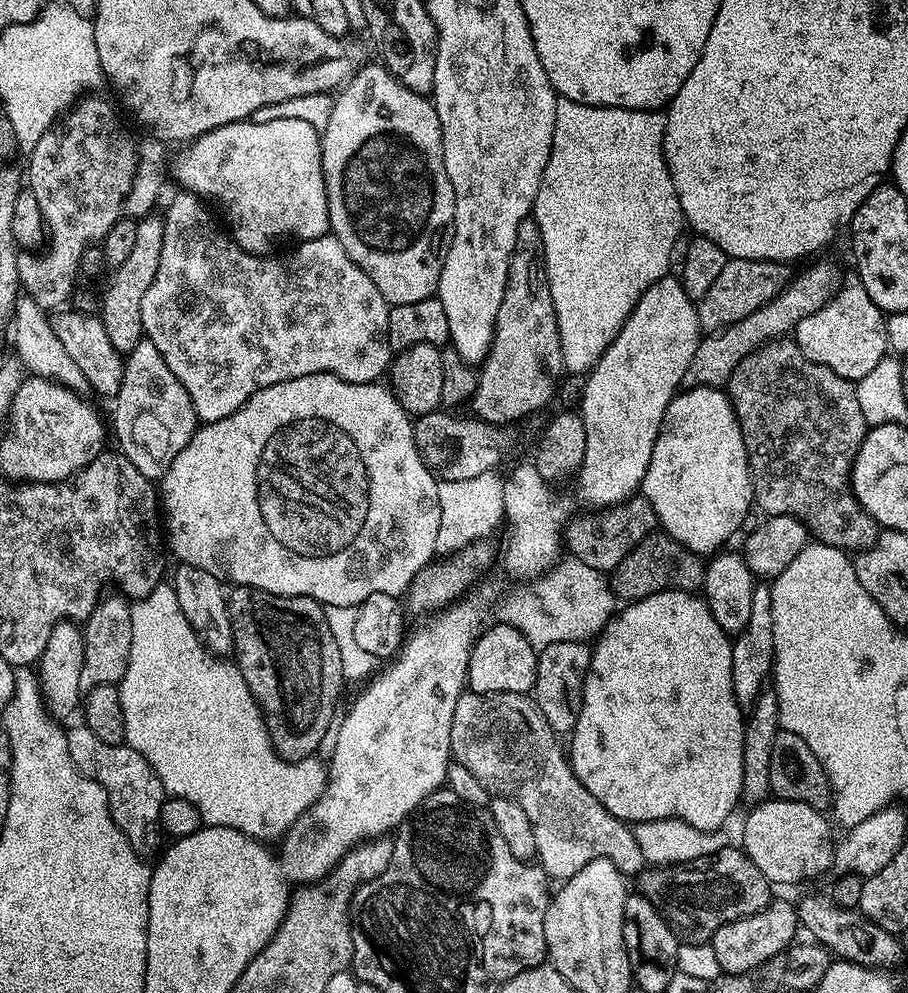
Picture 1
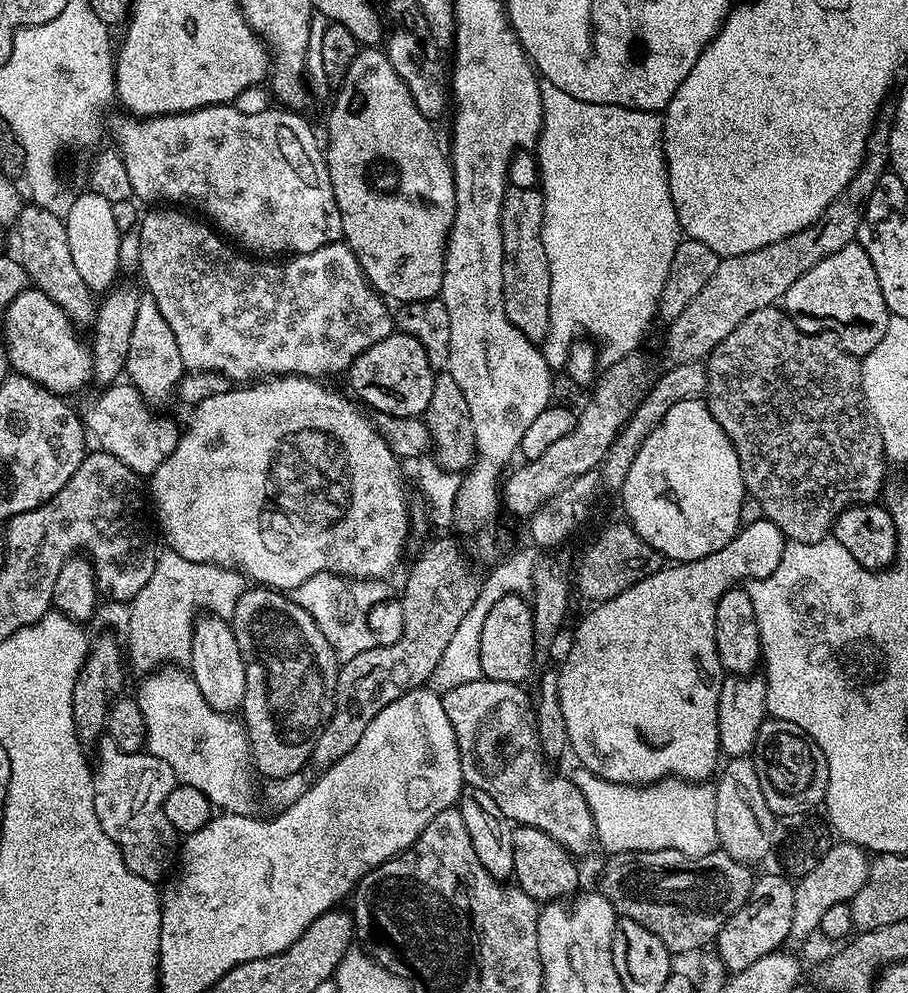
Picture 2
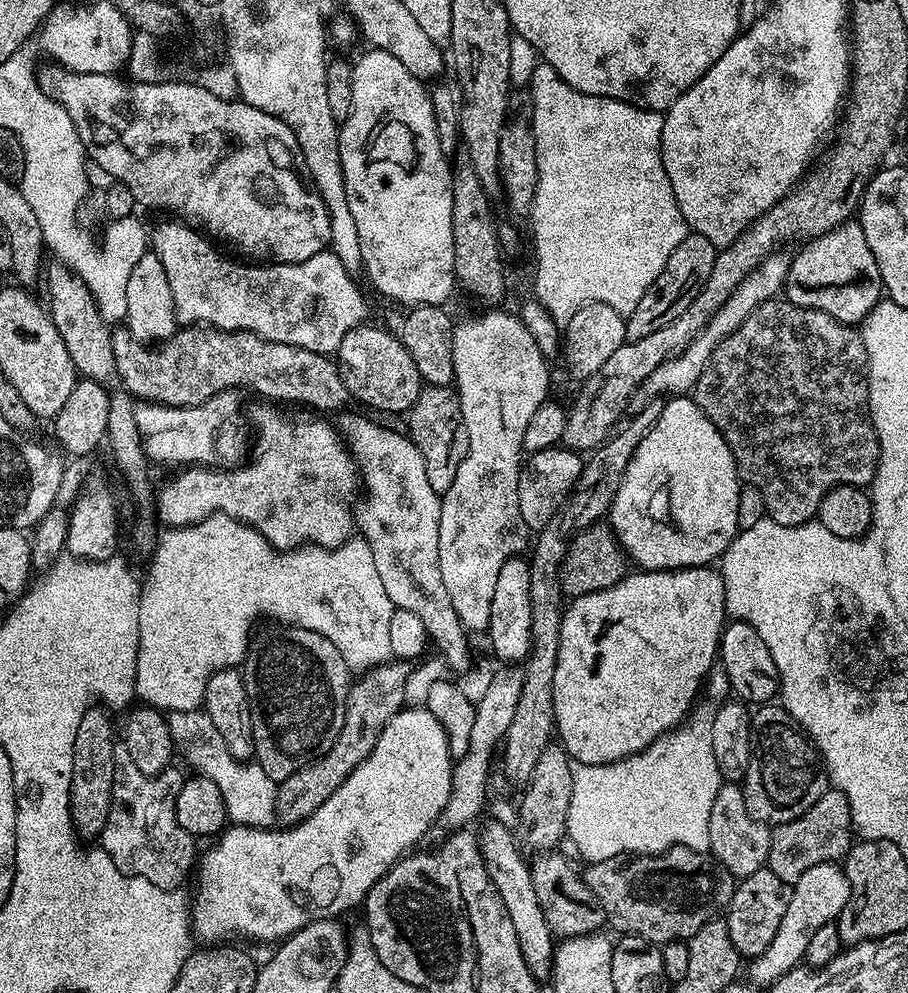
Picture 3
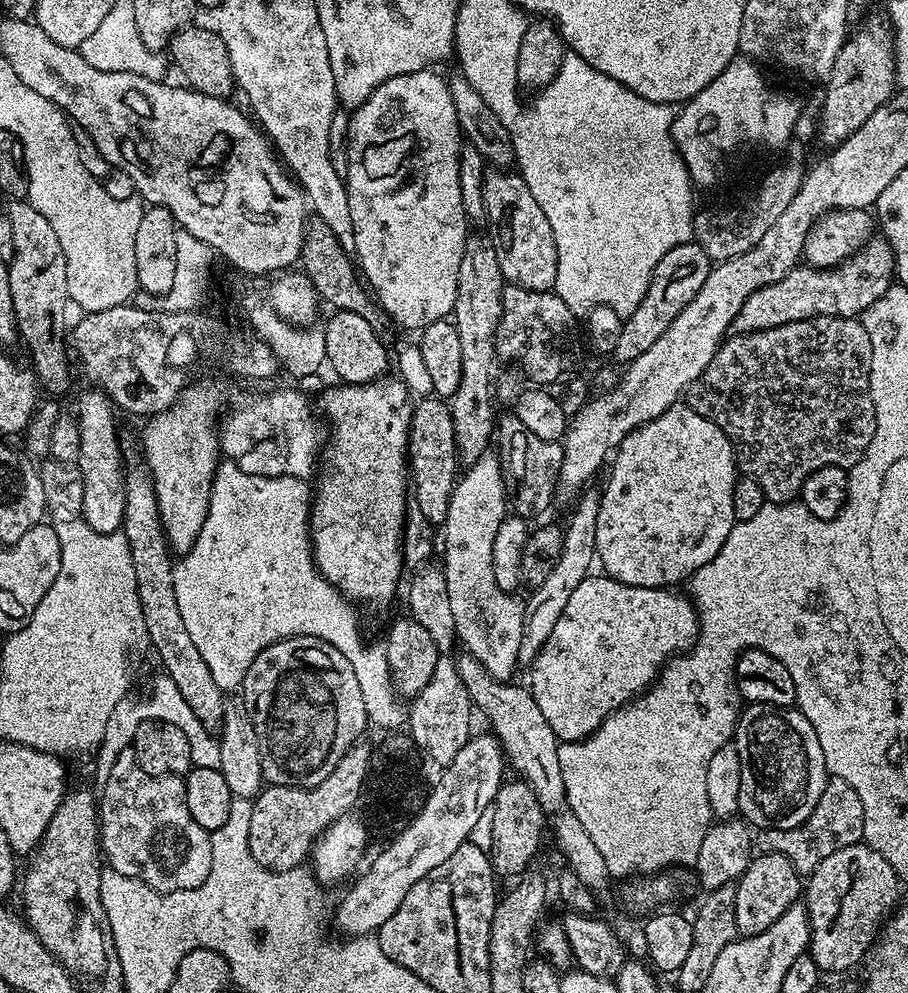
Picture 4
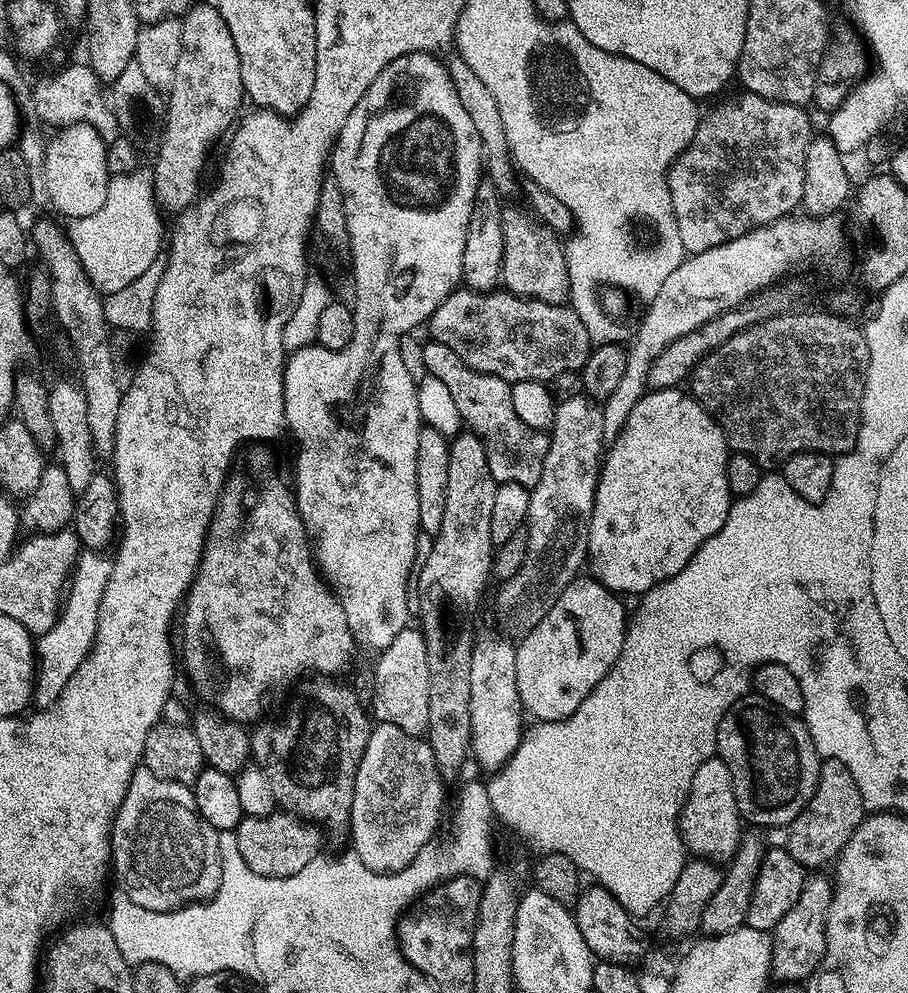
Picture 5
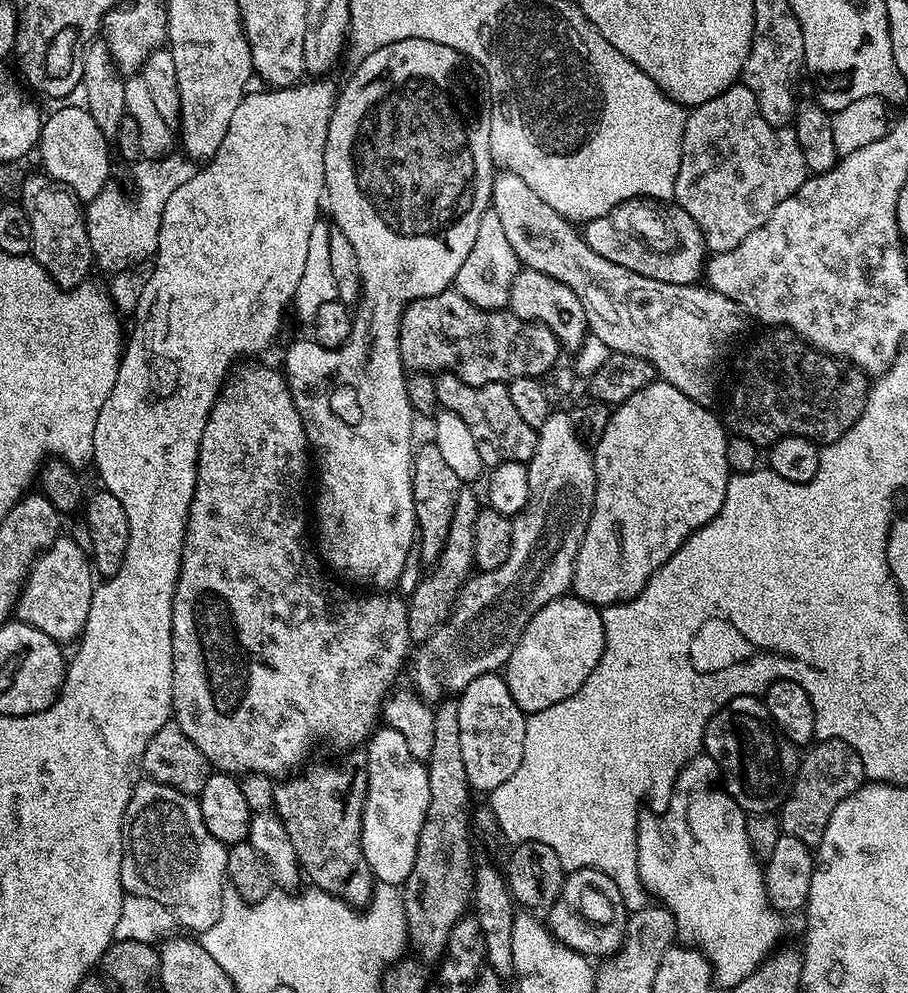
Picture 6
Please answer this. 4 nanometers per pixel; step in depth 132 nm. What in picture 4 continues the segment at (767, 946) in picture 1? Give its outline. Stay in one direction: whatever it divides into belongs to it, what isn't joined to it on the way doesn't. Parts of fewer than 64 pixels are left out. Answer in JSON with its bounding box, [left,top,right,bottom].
[734,852,802,937]

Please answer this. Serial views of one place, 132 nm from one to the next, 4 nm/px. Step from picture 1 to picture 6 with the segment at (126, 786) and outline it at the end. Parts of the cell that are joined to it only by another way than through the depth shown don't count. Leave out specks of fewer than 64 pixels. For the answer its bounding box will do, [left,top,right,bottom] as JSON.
[120,778,228,934]

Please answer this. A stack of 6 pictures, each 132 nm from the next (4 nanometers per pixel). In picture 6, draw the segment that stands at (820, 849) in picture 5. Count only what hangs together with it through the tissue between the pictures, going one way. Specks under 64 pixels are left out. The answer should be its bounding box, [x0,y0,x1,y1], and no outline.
[779,740,865,849]

